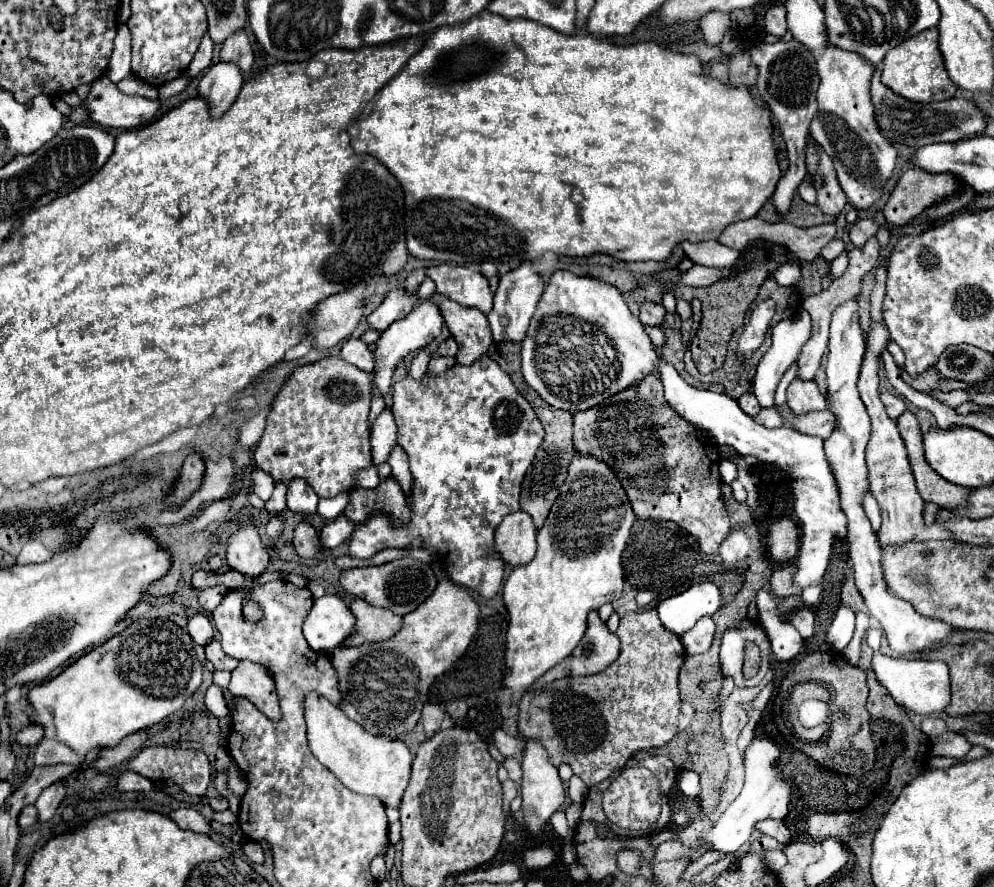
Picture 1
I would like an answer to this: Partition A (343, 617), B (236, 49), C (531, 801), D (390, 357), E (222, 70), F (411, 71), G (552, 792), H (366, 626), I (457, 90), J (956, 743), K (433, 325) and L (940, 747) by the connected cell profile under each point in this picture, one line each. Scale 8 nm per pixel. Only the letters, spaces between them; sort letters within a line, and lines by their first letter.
A
B
C G
D K
E
F I
H
J L

